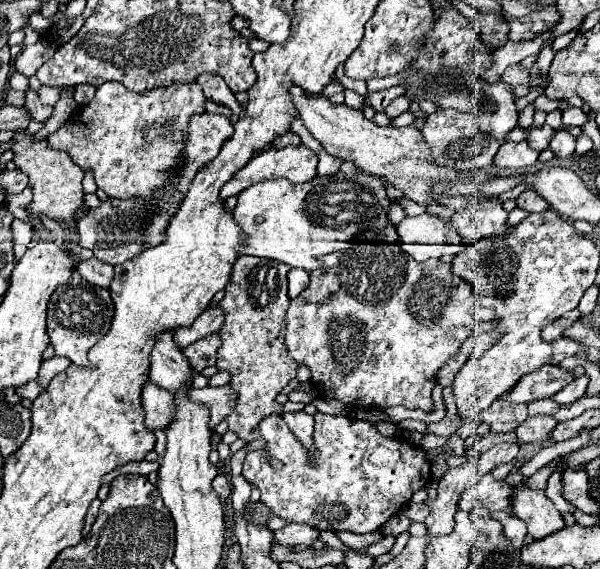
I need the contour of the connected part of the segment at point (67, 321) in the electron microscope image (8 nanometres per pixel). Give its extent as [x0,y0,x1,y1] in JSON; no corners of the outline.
[47,268,113,366]

